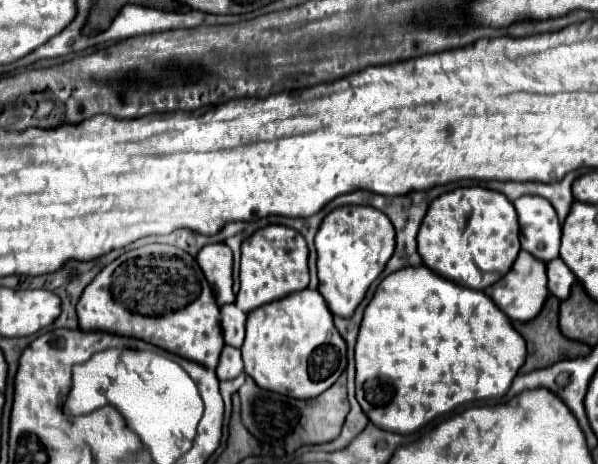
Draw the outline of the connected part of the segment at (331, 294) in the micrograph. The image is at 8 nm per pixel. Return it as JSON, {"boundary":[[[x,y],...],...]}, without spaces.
{"boundary":[[[347,205],[331,211],[317,235],[317,269],[319,269],[319,293],[327,307],[333,307],[333,315],[351,317],[357,305],[363,301],[369,285],[381,275],[385,263],[391,259],[395,249],[395,229],[387,215],[373,207]]]}

